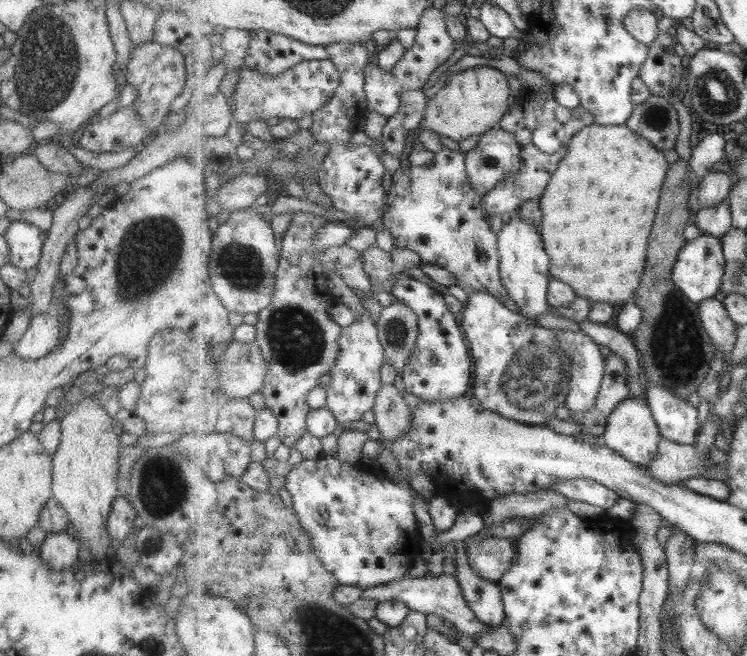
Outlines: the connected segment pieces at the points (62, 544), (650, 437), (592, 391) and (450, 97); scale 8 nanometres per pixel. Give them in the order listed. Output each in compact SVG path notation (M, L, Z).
M48 532L39 546L39 552L50 570L68 569L77 559L78 542L65 532Z
M647 393L643 399L627 399L615 408L607 423L603 440L605 445L611 450L625 457L631 462L645 466L655 460L659 454L659 440L662 436L659 425L653 417L651 406L649 405Z
M558 330L560 332L560 345L567 353L572 362L571 370L571 393L568 393L566 406L570 413L583 415L589 413L597 405L597 397L601 393L603 380L606 372L606 358L599 350L598 344L585 332Z
M486 65L465 69L450 77L444 87L428 102L424 119L418 128L431 129L457 143L464 138L481 136L496 125L510 111L512 88L510 77Z

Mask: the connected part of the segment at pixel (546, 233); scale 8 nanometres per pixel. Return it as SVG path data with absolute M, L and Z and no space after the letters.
M592 124L571 139L567 156L540 198L543 218L540 232L551 257L550 273L576 290L578 297L593 302L624 306L636 300L648 263L647 246L658 214L661 192L670 172L670 161L647 137L627 125L608 127Z

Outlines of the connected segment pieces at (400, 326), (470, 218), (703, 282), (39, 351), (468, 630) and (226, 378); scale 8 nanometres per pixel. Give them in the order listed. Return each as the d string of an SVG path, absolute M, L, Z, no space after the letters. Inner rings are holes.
M394 299L388 307L384 307L377 322L378 332L377 336L383 343L386 360L389 361L398 371L407 368L407 361L415 346L417 346L417 339L420 335L419 317L417 313L404 302Z
M447 149L435 154L432 166L409 165L398 168L392 175L392 186L388 192L388 208L384 214L384 228L392 235L393 246L417 252L424 264L445 268L456 278L458 285L467 292L489 292L495 298L510 298L500 271L498 233L491 230L489 213L484 205L485 193L471 188L466 169L466 153Z
M705 234L695 240L688 241L679 253L678 262L674 266L674 283L678 285L678 289L687 299L695 304L700 304L702 300L713 298L719 292L726 266L727 259L724 255L722 239Z
M55 314L31 315L27 328L14 342L12 352L25 360L44 357L59 344L59 331L60 323Z
M426 573L422 577L412 578L405 576L402 579L394 580L391 583L379 585L378 587L366 588L362 594L363 598L371 598L379 602L389 602L390 600L400 600L404 602L410 610L416 610L428 614L438 614L451 622L458 632L462 632L467 636L475 638L477 634L482 632L490 632L495 629L488 624L483 624L469 606L467 599L464 597L463 589L457 576L433 576Z
M232 340L220 349L219 384L227 398L248 398L261 392L270 365L257 342Z

